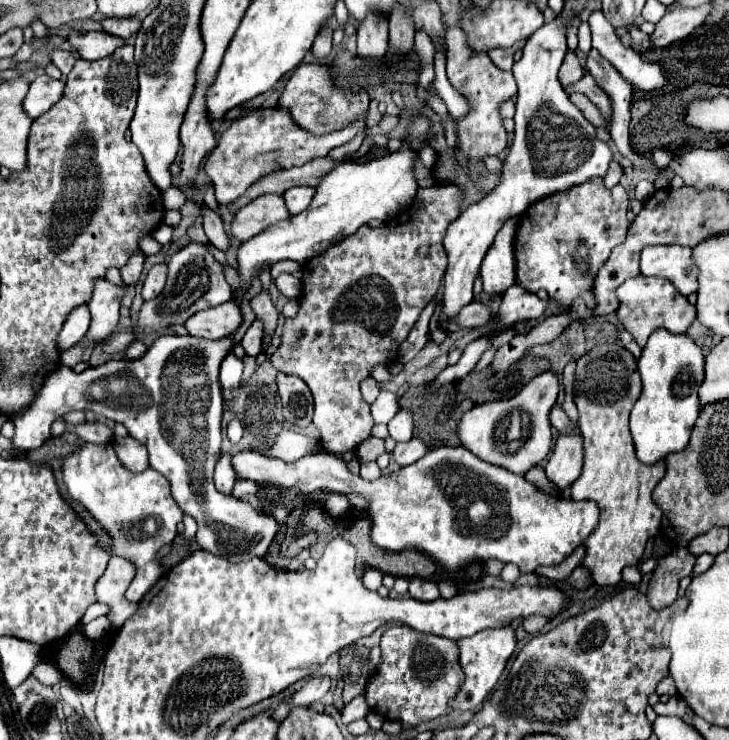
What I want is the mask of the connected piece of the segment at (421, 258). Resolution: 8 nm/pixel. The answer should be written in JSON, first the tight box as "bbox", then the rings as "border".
{"bbox":[270,184,462,454],"border":[[[456,184],[420,188],[414,204],[388,220],[382,228],[362,226],[354,236],[330,246],[326,252],[304,264],[304,288],[298,302],[300,310],[294,318],[286,318],[282,342],[270,360],[276,370],[294,374],[312,388],[316,406],[314,424],[322,434],[320,442],[326,452],[346,454],[370,438],[374,422],[370,406],[362,398],[360,382],[370,378],[372,368],[378,364],[390,366],[398,360],[400,344],[408,338],[426,304],[436,296],[448,268],[448,256],[442,240],[448,224],[460,214],[460,200],[462,188]]]}

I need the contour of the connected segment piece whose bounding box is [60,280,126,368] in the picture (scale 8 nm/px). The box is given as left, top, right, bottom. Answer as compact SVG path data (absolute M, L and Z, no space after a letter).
M96 280L96 288L94 288L94 296L88 302L90 314L92 314L92 324L86 332L86 336L74 344L72 348L68 348L66 352L62 352L60 362L68 368L74 368L78 362L82 362L84 352L88 348L94 348L102 342L106 342L110 338L110 334L116 332L118 326L118 310L120 310L120 300L126 292L126 284L124 286L114 286L108 280Z

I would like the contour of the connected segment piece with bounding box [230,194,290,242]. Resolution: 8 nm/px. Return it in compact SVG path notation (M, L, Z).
M264 194L252 200L248 206L240 208L232 220L230 236L238 242L246 242L248 238L256 236L264 228L290 218L282 196L278 194Z

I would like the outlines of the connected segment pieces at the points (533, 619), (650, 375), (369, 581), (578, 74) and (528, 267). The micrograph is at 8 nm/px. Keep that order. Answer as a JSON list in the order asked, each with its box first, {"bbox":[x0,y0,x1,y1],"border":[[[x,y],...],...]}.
[{"bbox":[524,616,550,634],"border":[[[530,616],[530,618],[524,620],[524,628],[526,628],[526,632],[536,634],[536,632],[542,630],[542,626],[544,626],[546,622],[550,622],[546,616]]]},{"bbox":[630,328,704,464],"border":[[[666,328],[656,330],[638,360],[642,376],[642,396],[630,414],[630,432],[638,460],[654,464],[670,452],[682,450],[698,418],[698,388],[704,376],[704,352],[688,334],[670,334]]]},{"bbox":[362,570,382,592],"border":[[[366,570],[364,572],[364,578],[362,578],[362,582],[364,582],[364,586],[368,588],[368,590],[372,590],[372,592],[376,592],[380,586],[382,586],[382,572],[378,572],[378,570]]]},{"bbox":[560,52,584,86],"border":[[[568,52],[566,58],[564,58],[564,64],[560,68],[560,84],[562,86],[570,86],[570,84],[578,82],[582,76],[584,76],[584,70],[582,70],[576,54]]]},{"bbox":[516,178,628,308],"border":[[[602,178],[588,180],[582,186],[574,186],[566,192],[556,192],[554,196],[546,196],[538,200],[538,204],[532,204],[518,224],[516,232],[516,282],[522,284],[522,288],[528,288],[530,292],[538,292],[544,288],[552,300],[556,300],[562,306],[572,306],[578,298],[582,298],[590,308],[594,308],[594,298],[590,296],[590,286],[594,282],[596,272],[610,256],[610,250],[624,242],[628,220],[628,194],[626,190],[616,184],[614,188],[606,188]]]}]

